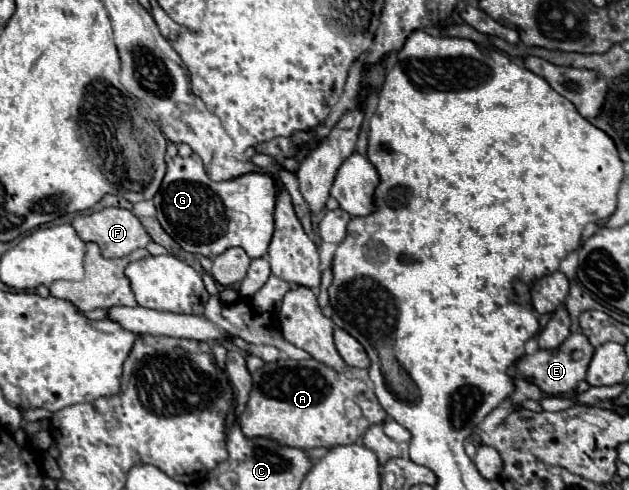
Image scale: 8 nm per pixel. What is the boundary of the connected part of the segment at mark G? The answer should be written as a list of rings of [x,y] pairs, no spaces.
[[[198,154],[188,158],[174,156],[162,182],[162,190],[154,196],[158,222],[176,240],[182,250],[214,258],[228,248],[244,248],[248,258],[262,258],[274,232],[274,204],[278,186],[268,174],[252,172],[226,182],[214,182],[206,176]]]

